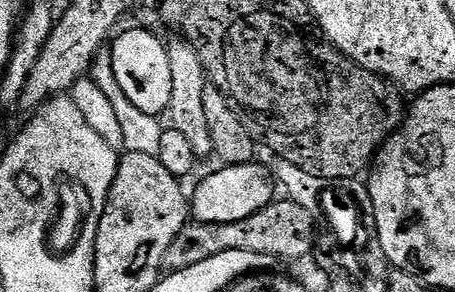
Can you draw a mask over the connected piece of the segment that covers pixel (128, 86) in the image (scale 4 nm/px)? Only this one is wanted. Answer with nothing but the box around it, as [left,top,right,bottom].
[109,30,173,115]

